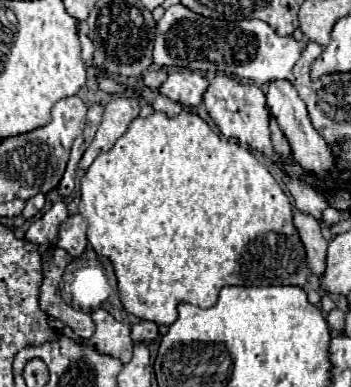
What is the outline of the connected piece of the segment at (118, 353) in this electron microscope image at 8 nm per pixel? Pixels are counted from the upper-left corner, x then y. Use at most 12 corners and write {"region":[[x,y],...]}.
{"region":[[94,310],[94,336],[100,354],[128,364],[132,358],[130,326],[108,312]]}

